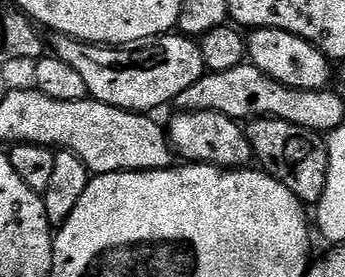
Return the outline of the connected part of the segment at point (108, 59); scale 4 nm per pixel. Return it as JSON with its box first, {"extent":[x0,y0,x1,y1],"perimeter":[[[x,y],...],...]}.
{"extent":[48,33,207,113],"perimeter":[[[181,33],[157,35],[145,45],[99,45],[86,43],[83,39],[74,39],[71,35],[51,34],[48,43],[52,46],[52,54],[67,65],[72,65],[80,77],[84,77],[84,85],[88,85],[88,96],[98,103],[119,107],[125,111],[154,113],[157,107],[165,103],[173,104],[188,89],[188,85],[196,85],[202,75],[207,74],[204,56],[198,48],[199,40]]]}

